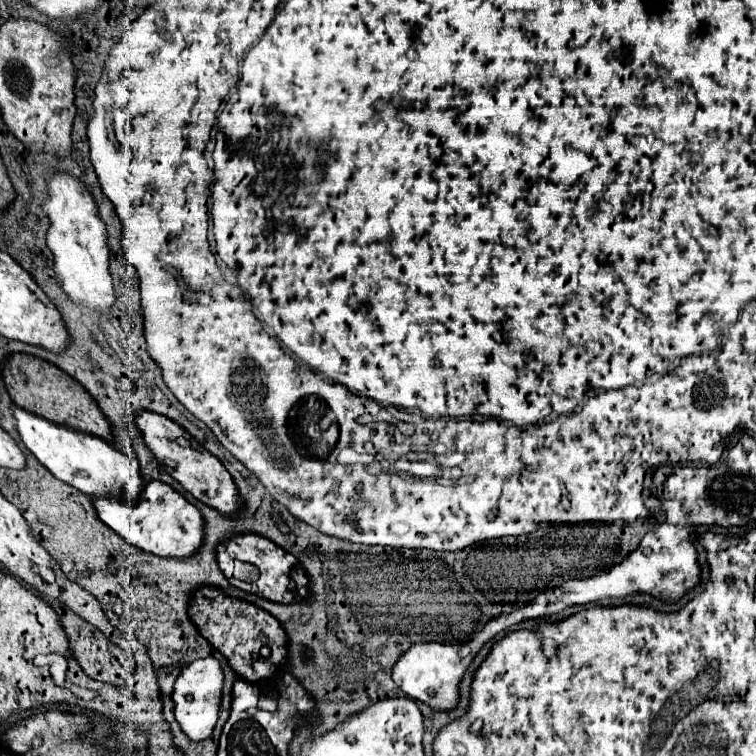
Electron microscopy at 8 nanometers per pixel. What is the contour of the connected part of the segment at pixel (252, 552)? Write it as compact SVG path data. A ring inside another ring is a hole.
M232 533L228 539L220 541L216 545L216 561L218 561L218 567L222 569L222 573L226 575L226 579L236 587L248 591L248 593L254 593L258 597L264 597L264 599L270 599L270 601L278 601L278 603L290 603L290 601L298 601L298 599L308 599L308 579L302 571L302 567L298 565L296 557L290 555L288 551L284 551L282 547L278 547L276 543L272 543L270 539L266 537L260 537L256 533ZM234 559L240 559L240 561L248 561L252 565L258 567L260 571L260 577L258 581L254 583L242 583L242 581L236 581L234 575L232 575L232 561Z

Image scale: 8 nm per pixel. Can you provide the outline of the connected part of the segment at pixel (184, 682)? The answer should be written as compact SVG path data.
M214 657L198 659L198 661L192 661L190 665L182 667L182 671L174 683L172 701L174 701L174 717L190 741L204 741L206 737L210 737L210 733L218 721L222 679L224 679L224 673L220 669L220 663Z

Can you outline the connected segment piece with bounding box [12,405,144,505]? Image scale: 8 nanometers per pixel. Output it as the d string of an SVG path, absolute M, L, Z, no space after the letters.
M18 405L12 407L12 415L16 419L16 429L22 437L22 443L54 477L80 489L84 495L90 495L90 497L112 495L112 497L122 497L124 501L130 501L130 505L134 505L134 501L142 491L142 481L144 481L138 471L136 459L126 457L122 451L114 449L102 437L96 437L92 433L68 427L68 425L58 425Z

